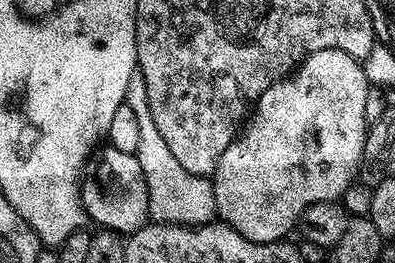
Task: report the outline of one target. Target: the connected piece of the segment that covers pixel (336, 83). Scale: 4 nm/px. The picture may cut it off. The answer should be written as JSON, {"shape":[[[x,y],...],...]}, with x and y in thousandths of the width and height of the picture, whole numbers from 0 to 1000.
{"shape":[[[830,183],[810,198],[790,198],[742,270],[739,289],[727,289],[709,312],[694,312],[689,335],[661,346],[651,361],[638,403],[638,430],[628,460],[615,475],[605,513],[577,563],[567,563],[567,593],[547,624],[537,688],[542,696],[542,757],[547,760],[547,814],[570,856],[582,859],[608,897],[618,897],[641,920],[709,920],[727,901],[724,890],[754,856],[754,833],[790,776],[813,768],[851,768],[866,738],[899,688],[906,639],[914,624],[914,593],[924,563],[932,468],[922,441],[922,380],[939,342],[939,323],[927,308],[927,278],[916,270],[916,236],[909,224],[881,213],[881,198],[861,198],[851,183]]]}

